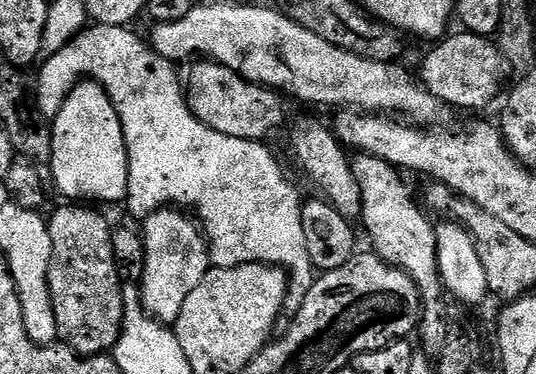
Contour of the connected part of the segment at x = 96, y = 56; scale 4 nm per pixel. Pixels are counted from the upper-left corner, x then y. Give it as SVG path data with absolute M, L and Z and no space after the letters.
M93 23L91 26L78 33L58 54L47 57L40 68L41 85L54 84L63 90L71 88L82 80L95 80L97 84L102 85L108 91L108 97L116 104L116 113L120 116L120 121L124 127L124 137L128 147L128 195L126 205L139 218L147 218L154 215L162 208L171 208L175 206L180 210L191 210L195 219L198 221L207 241L210 260L217 268L233 268L243 264L270 264L277 268L283 268L290 273L288 282L288 298L286 301L289 309L295 310L300 307L300 303L306 298L314 279L314 269L310 262L310 254L306 250L306 234L302 234L302 196L296 193L294 185L288 181L288 176L284 173L282 165L276 161L276 156L267 147L267 143L258 140L243 140L242 138L230 138L230 134L218 134L218 130L210 130L199 118L194 115L188 105L185 85L182 83L182 76L176 73L177 65L173 61L162 58L153 50L151 43L146 42L140 36L132 33L133 29L128 26L106 26L105 24Z

